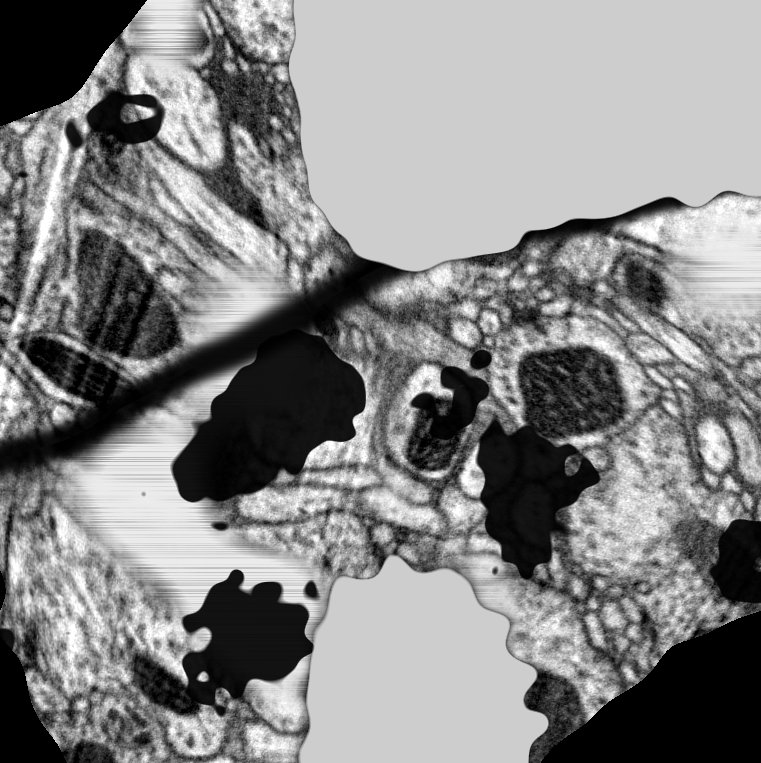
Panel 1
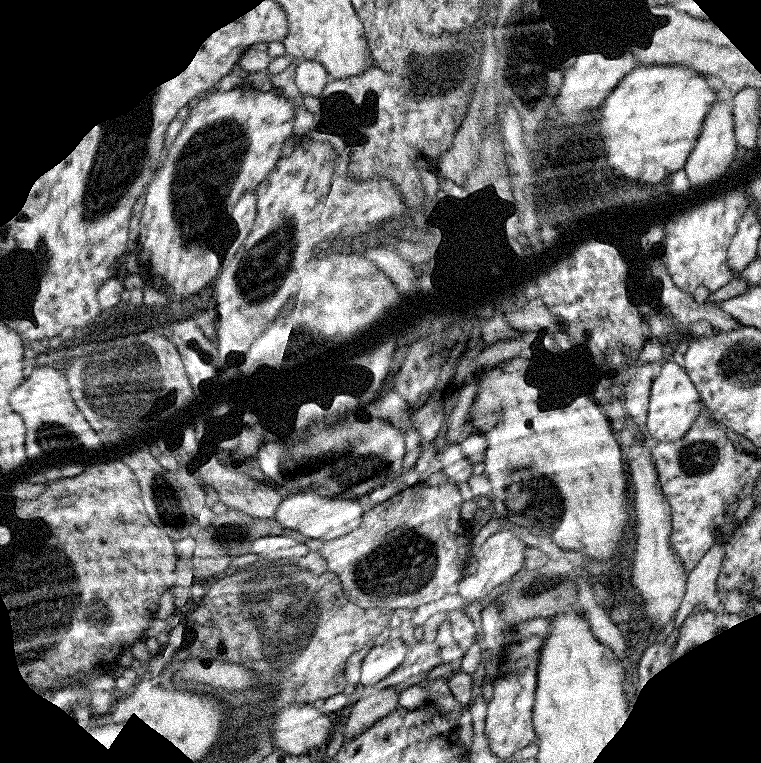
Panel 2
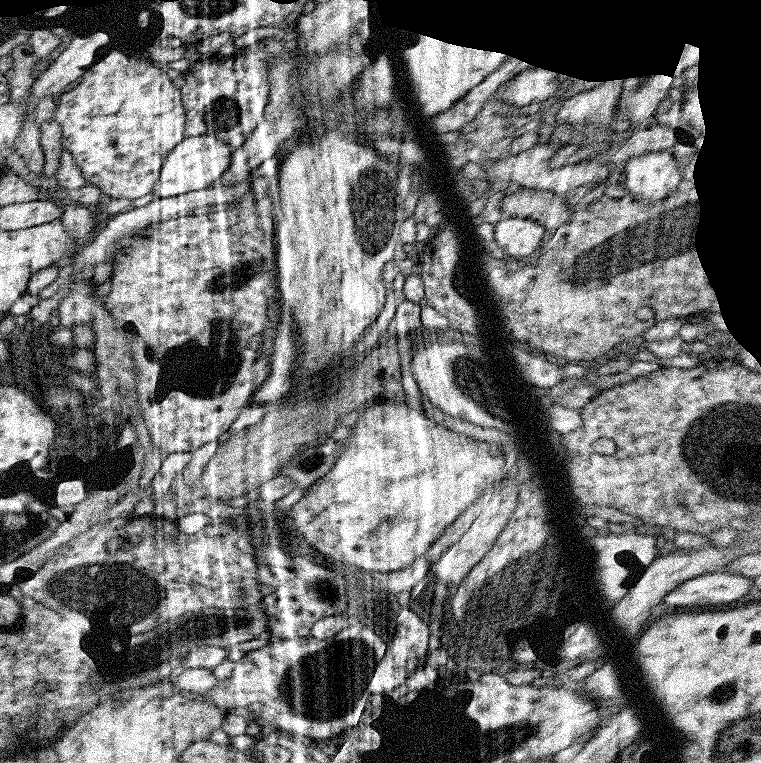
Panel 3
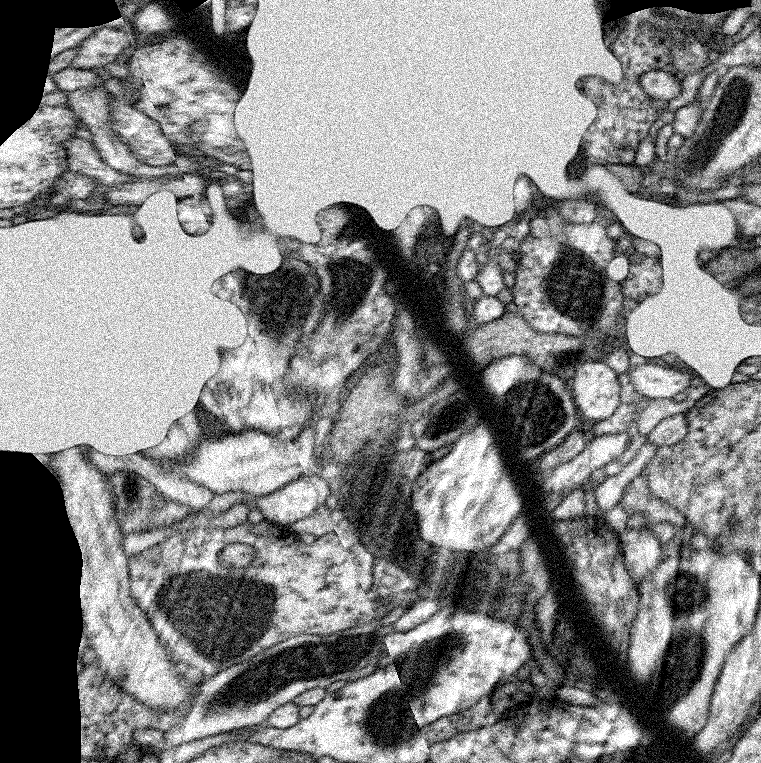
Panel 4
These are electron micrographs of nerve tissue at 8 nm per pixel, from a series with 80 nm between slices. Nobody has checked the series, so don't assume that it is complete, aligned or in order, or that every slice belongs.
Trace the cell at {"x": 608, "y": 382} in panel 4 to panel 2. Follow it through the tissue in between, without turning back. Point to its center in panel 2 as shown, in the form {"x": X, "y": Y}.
{"x": 317, "y": 518}

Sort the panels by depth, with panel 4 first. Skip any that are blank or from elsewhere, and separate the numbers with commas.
4, 1, 3, 2

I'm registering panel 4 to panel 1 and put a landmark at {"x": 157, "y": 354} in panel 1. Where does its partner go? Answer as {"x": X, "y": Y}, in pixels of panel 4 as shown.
{"x": 276, "y": 612}

